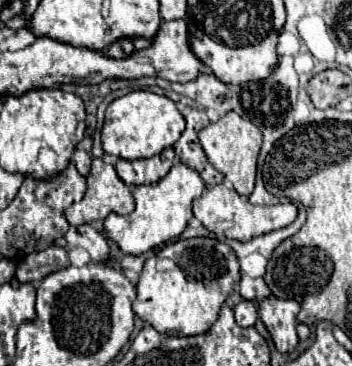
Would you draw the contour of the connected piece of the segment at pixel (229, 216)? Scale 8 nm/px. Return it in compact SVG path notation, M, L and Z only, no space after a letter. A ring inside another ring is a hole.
M216 184L208 188L200 198L194 200L194 216L212 232L222 234L226 238L234 238L240 242L246 242L254 236L284 228L294 222L298 210L292 202L276 204L276 206L256 206L250 204L244 196L240 196L230 184Z

